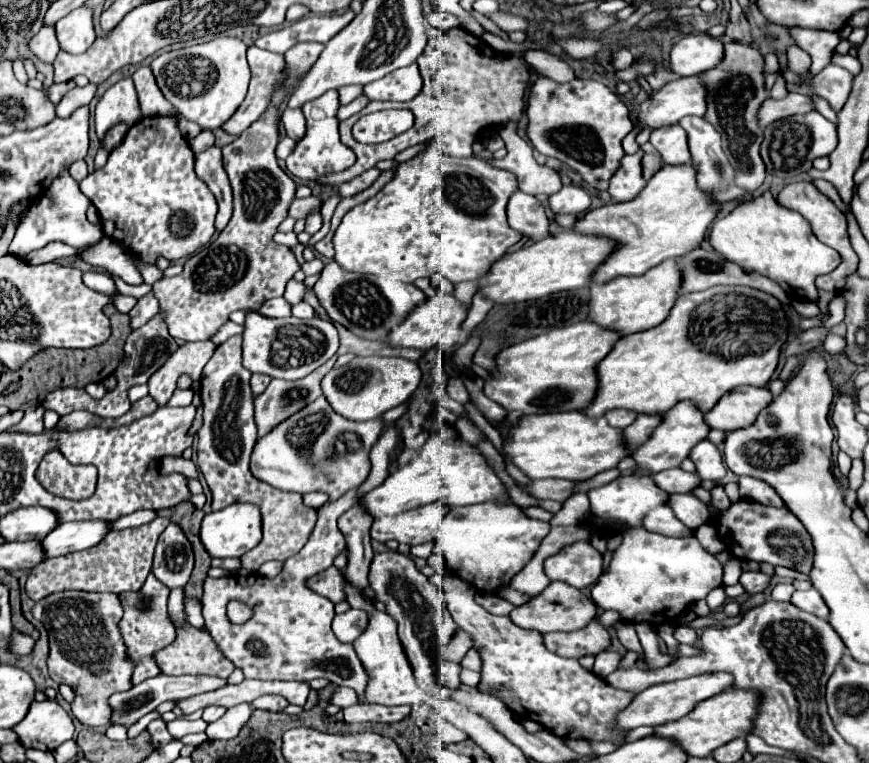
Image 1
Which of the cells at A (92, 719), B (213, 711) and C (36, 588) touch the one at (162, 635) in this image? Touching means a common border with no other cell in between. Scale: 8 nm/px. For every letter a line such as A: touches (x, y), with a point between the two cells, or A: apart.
A: touches (123, 642)
B: apart
C: touches (137, 590)

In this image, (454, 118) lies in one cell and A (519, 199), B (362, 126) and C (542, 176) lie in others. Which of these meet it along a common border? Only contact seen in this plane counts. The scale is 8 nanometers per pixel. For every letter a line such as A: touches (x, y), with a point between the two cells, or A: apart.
A: apart
B: touches (383, 141)
C: touches (505, 122)

